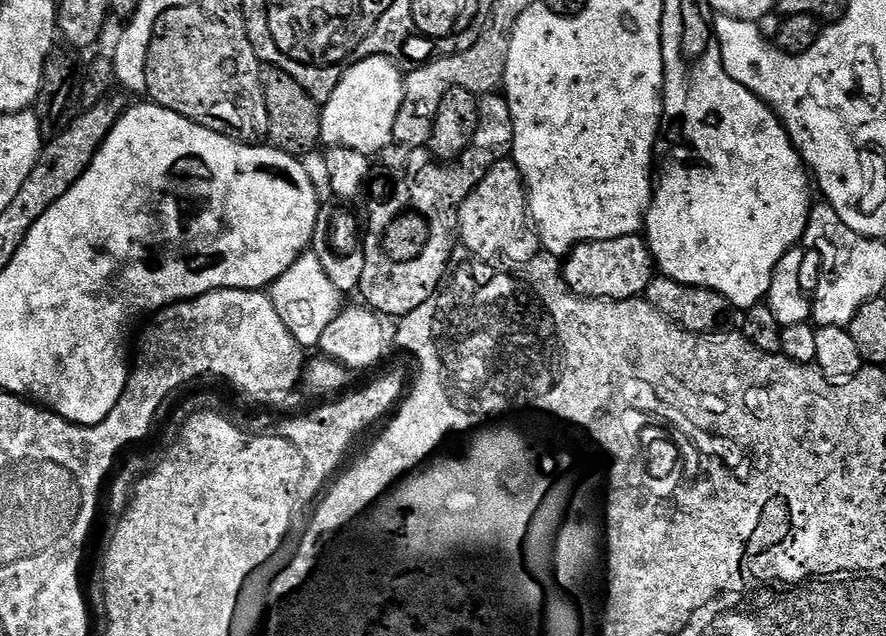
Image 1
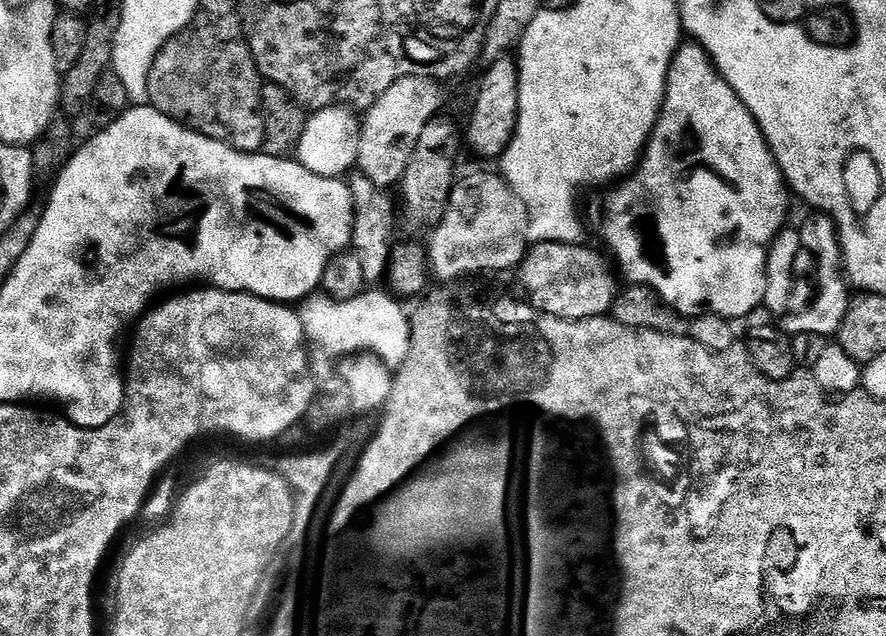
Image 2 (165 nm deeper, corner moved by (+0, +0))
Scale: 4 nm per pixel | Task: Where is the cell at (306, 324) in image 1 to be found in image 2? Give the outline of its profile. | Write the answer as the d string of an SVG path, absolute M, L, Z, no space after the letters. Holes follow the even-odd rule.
M368 290L364 295L349 300L332 300L323 294L313 294L299 305L300 321L305 337L316 343L315 347L333 358L354 356L357 353L372 353L392 370L399 369L408 360L408 351L412 348L412 321L409 313L395 295L387 291Z

